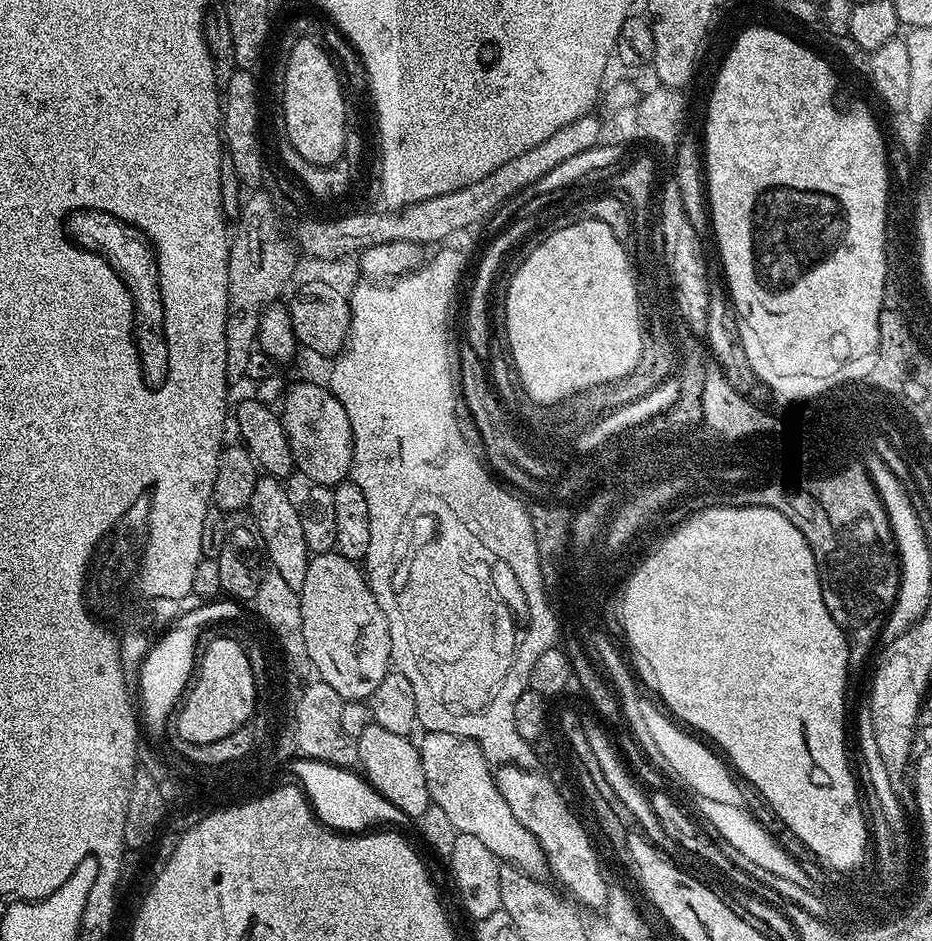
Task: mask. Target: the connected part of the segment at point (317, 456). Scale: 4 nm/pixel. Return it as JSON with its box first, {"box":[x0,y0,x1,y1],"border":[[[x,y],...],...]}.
{"box":[282,380,352,486],"border":[[[304,380],[294,385],[284,396],[282,419],[298,472],[309,476],[313,485],[335,486],[349,479],[352,471],[352,431],[342,402],[338,402],[331,388],[320,384]]]}

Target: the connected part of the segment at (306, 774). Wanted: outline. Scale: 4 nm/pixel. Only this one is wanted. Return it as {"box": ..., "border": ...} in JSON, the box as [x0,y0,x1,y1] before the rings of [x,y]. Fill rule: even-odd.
{"box":[283,758,410,840],"border":[[[298,758],[298,772],[291,772],[290,779],[294,781],[294,786],[290,786],[287,782],[283,783],[283,792],[296,792],[296,796],[300,798],[308,798],[308,804],[304,804],[304,808],[310,806],[310,814],[312,820],[316,820],[316,824],[320,824],[320,828],[324,828],[324,832],[328,832],[328,836],[336,836],[336,840],[372,840],[372,836],[389,836],[389,834],[407,833],[410,828],[409,817],[402,814],[402,810],[398,810],[398,806],[391,804],[386,798],[382,798],[382,794],[378,794],[372,789],[371,784],[359,775],[355,776],[355,771],[347,768],[337,768],[334,764],[324,764],[321,760],[309,760],[307,758]],[[302,790],[310,790],[312,796],[302,794]]]}

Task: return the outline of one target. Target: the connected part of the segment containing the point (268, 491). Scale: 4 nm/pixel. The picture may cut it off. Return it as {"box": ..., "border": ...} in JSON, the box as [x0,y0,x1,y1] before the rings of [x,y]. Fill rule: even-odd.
{"box":[250,475,310,590],"border":[[[261,475],[254,486],[250,505],[251,523],[262,534],[262,542],[268,551],[268,562],[271,571],[277,572],[290,585],[290,590],[302,590],[302,582],[306,582],[306,566],[310,559],[310,551],[302,534],[301,519],[297,501],[283,488],[277,477]]]}

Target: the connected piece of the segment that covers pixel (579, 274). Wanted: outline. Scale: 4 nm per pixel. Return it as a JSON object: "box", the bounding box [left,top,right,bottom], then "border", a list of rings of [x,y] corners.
{"box":[503,219,643,400],"border":[[[577,219],[552,230],[525,258],[504,292],[503,331],[512,336],[524,383],[538,400],[559,399],[573,388],[601,379],[620,379],[635,370],[643,346],[637,336],[636,304],[629,280],[630,262],[619,238],[601,220]]]}

